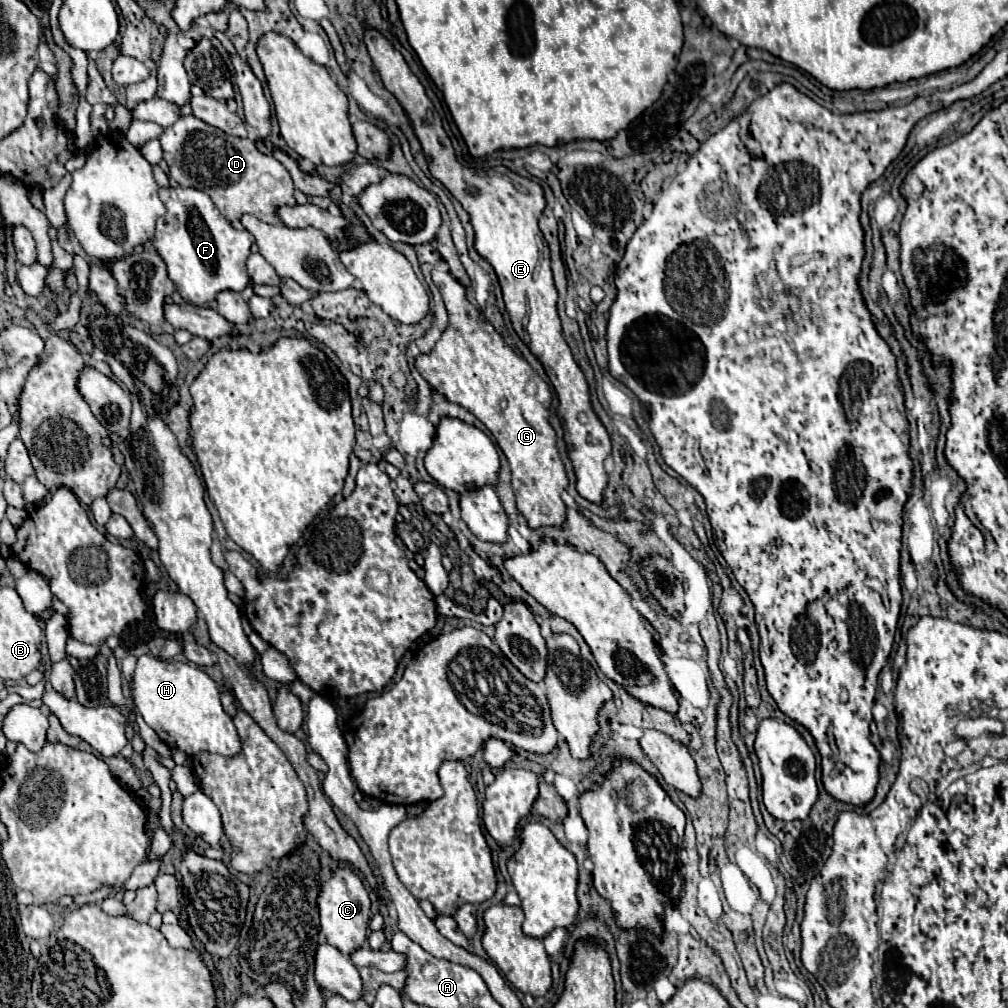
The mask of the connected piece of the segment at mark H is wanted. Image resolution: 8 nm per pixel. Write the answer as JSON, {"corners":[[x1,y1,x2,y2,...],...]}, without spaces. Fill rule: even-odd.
{"corners":[[151,654,139,656,129,684,129,694,143,720,167,746,179,748,185,754,215,752,233,756,237,750,241,750,233,720,221,708,217,684,193,664,159,660]]}

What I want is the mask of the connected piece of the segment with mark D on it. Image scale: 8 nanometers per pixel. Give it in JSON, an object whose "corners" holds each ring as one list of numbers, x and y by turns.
{"corners":[[181,116,173,126,169,126,159,136,159,142,163,146,163,158,169,166,171,178,177,180,181,186,191,186,191,188,197,188,197,190,209,194,213,198,213,202,217,204,217,208,221,210,221,214,229,222,239,220,241,214,253,214,263,222,279,224,279,218,275,216,277,206,281,206,281,204,291,204,293,206,295,204,295,198,293,198,295,188,293,188,289,172,273,156,261,154,249,138,229,136,229,134,201,122,195,116]]}

